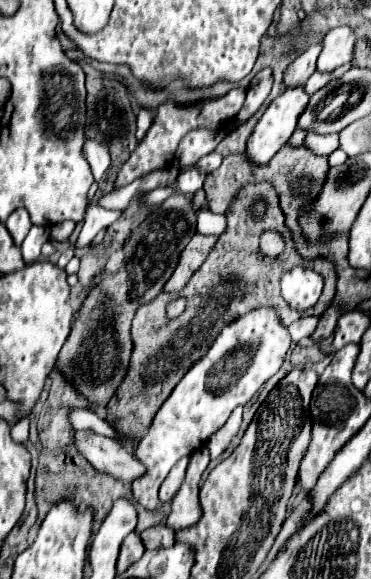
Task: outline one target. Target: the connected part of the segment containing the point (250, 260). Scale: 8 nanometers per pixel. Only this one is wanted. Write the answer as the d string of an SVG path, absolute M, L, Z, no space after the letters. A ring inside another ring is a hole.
M258 183L258 185L246 185L234 203L230 205L228 213L228 227L220 235L218 243L208 255L208 261L202 263L202 267L192 275L192 279L186 283L186 287L176 295L160 293L154 301L148 305L142 305L136 311L136 317L132 321L132 341L134 351L128 367L128 375L124 377L122 385L114 393L114 397L106 405L106 419L110 425L120 433L122 443L134 443L144 435L144 429L152 423L152 417L160 409L160 405L166 401L166 397L172 393L176 383L184 377L184 373L210 349L212 341L218 337L218 333L230 325L232 321L240 319L242 315L260 309L260 307L272 307L278 317L282 319L282 325L290 325L298 317L316 315L324 311L332 297L336 287L336 271L332 263L324 259L306 261L302 259L296 249L292 247L292 235L288 229L284 229L284 215L280 213L278 197L272 185ZM256 201L264 203L264 213L254 215L252 205ZM264 231L278 231L284 237L284 251L276 257L268 257L258 247L258 237ZM302 265L310 267L316 273L324 277L324 291L314 307L308 311L292 311L290 305L280 295L280 277L286 269ZM174 297L184 297L188 301L186 311L178 319L166 319L166 305Z

